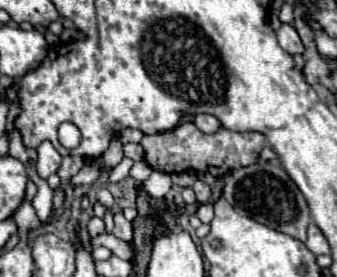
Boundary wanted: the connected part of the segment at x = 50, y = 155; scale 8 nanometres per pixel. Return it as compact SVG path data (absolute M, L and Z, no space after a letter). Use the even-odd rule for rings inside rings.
M42 142L38 146L38 164L36 164L36 172L42 180L46 180L50 174L54 174L60 166L60 160L62 156L54 150L54 146L50 142Z

